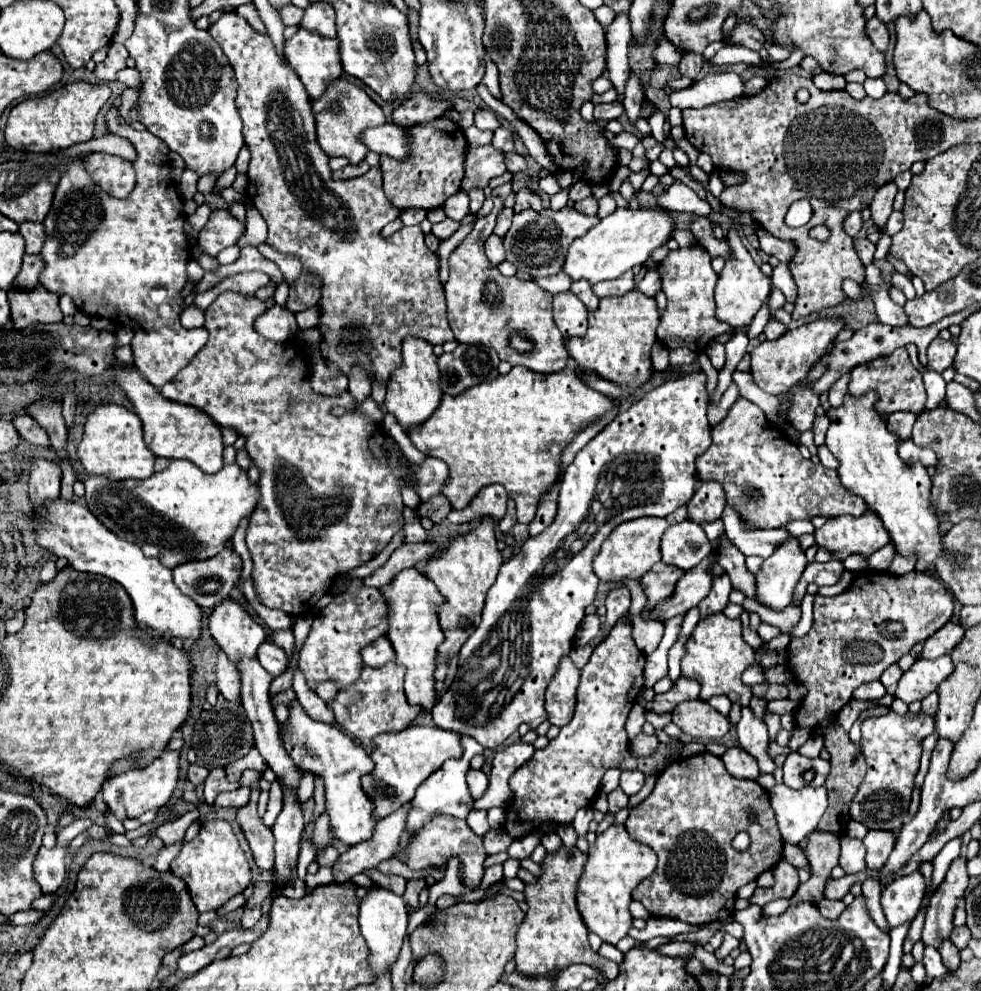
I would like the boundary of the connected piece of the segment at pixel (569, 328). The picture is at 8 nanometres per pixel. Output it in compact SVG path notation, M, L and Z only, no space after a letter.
M572 291L554 295L554 321L556 327L562 331L564 339L570 339L574 335L584 335L586 315L588 309Z

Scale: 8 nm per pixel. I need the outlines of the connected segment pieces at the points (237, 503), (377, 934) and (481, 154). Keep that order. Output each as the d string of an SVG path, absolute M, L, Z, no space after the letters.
M172 461L164 471L154 473L144 481L112 481L102 475L82 475L80 481L86 487L84 499L90 511L112 533L126 537L128 541L134 541L144 551L144 555L158 557L170 569L186 561L214 557L218 551L222 551L226 547L226 539L234 535L242 517L254 511L260 495L258 485L252 485L238 465L226 465L220 469L220 473L208 475L188 461Z
M370 889L366 893L366 897L360 901L360 931L362 937L366 939L368 947L370 947L370 967L372 971L378 975L386 973L386 967L392 965L398 959L402 941L404 941L404 931L406 931L406 923L408 923L408 913L404 907L402 897L394 895L388 889Z
M492 145L468 149L466 153L466 177L462 191L470 191L472 187L486 187L488 181L506 171L504 153L496 151Z

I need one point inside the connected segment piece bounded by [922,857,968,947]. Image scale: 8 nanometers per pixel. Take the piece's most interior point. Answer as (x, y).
(938, 924)

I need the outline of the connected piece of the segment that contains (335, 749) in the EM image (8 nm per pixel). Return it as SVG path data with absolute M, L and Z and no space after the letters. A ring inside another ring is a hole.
M298 699L290 707L286 723L280 725L280 737L284 741L284 749L288 751L296 767L300 767L300 773L310 773L314 775L314 779L322 779L326 799L324 813L330 817L330 829L334 833L334 839L342 841L348 847L354 847L362 841L370 841L378 819L374 817L372 799L368 799L360 785L360 777L372 771L374 767L368 753L360 745L356 745L346 733L342 733L336 725L320 723L308 717Z

